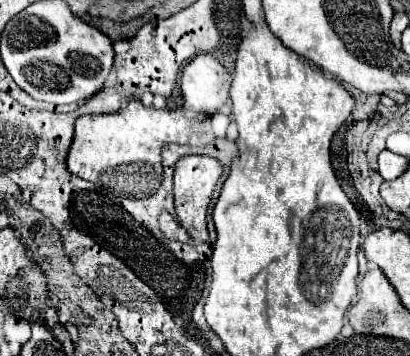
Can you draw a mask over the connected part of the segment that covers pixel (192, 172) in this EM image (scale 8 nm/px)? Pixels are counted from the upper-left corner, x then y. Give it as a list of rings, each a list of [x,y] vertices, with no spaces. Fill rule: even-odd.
[[[185,156],[175,166],[175,204],[177,204],[177,218],[181,226],[187,230],[187,234],[193,240],[207,242],[207,206],[211,200],[211,194],[217,186],[217,180],[223,172],[223,166],[219,160],[209,156]]]

